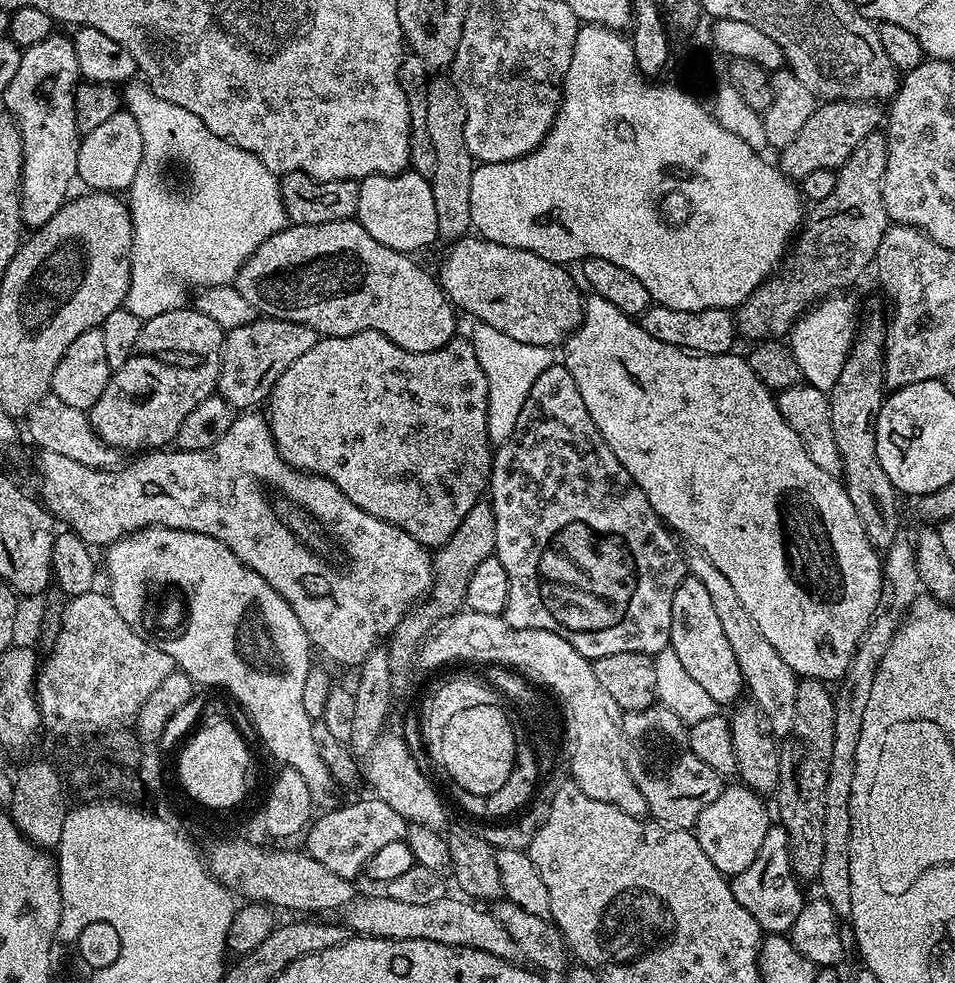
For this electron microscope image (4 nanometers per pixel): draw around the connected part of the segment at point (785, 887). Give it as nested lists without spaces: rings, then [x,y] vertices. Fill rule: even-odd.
[[[779,822],[773,823],[766,838],[762,838],[762,850],[758,850],[758,858],[754,858],[754,862],[750,862],[742,874],[731,877],[730,883],[734,898],[738,898],[738,906],[746,906],[746,910],[754,914],[760,929],[768,934],[791,933],[794,918],[798,918],[806,903],[806,895],[800,889],[801,881],[792,869],[788,835]]]

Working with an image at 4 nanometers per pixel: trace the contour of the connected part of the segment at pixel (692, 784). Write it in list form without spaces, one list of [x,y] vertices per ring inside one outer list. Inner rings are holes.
[[[659,702],[646,710],[637,712],[625,712],[622,722],[622,734],[624,735],[624,763],[623,771],[626,773],[631,787],[635,789],[639,796],[646,798],[646,809],[653,812],[655,819],[659,823],[666,824],[670,828],[695,829],[698,822],[698,814],[718,798],[722,787],[722,777],[710,770],[694,750],[690,750],[688,741],[689,725],[684,724],[674,710],[666,710]]]

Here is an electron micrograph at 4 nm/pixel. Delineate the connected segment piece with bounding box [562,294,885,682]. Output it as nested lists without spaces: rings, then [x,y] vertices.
[[[595,294],[585,299],[580,327],[575,328],[564,341],[562,351],[563,366],[570,370],[570,378],[574,378],[574,383],[578,385],[578,394],[582,394],[586,410],[590,410],[590,418],[594,418],[594,426],[598,426],[602,438],[606,438],[610,450],[614,450],[618,462],[626,466],[630,478],[634,478],[642,494],[646,494],[656,515],[677,537],[685,536],[695,551],[710,558],[710,562],[714,562],[714,566],[718,566],[718,570],[730,578],[734,594],[738,594],[742,606],[746,606],[746,614],[754,618],[754,626],[762,630],[762,638],[766,638],[766,642],[770,642],[770,646],[782,654],[782,662],[786,662],[786,666],[790,666],[797,677],[825,682],[839,681],[854,658],[862,634],[880,609],[885,585],[882,556],[864,532],[862,518],[858,518],[858,510],[854,510],[854,502],[850,502],[843,483],[837,477],[826,474],[826,470],[820,469],[810,459],[810,454],[806,454],[802,438],[798,438],[798,434],[790,430],[790,422],[782,418],[773,390],[759,380],[749,361],[743,355],[736,356],[732,352],[723,352],[720,356],[702,356],[666,342],[658,342],[654,334],[646,334],[643,323]]]

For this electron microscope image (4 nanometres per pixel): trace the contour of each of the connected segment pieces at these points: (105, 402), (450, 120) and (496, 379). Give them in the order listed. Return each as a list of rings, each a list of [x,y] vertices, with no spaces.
[[[174,306],[166,314],[158,314],[143,321],[132,357],[128,359],[126,366],[113,371],[106,390],[102,390],[102,398],[98,398],[98,402],[94,402],[88,412],[88,421],[92,423],[98,438],[124,454],[140,454],[145,450],[160,450],[171,445],[186,414],[190,414],[190,410],[194,410],[194,406],[198,406],[202,398],[216,392],[224,333],[225,329],[220,328],[218,322],[206,318],[206,314],[199,312],[195,306]]]
[[[433,79],[426,98],[426,131],[434,146],[435,169],[430,177],[434,194],[434,211],[438,213],[438,237],[455,242],[473,231],[470,218],[470,178],[474,161],[466,150],[466,106],[451,79]]]
[[[476,322],[471,325],[470,339],[478,354],[478,362],[486,374],[488,387],[488,437],[493,445],[499,446],[507,442],[510,434],[514,434],[514,426],[518,426],[518,414],[522,414],[522,406],[530,394],[530,386],[542,370],[546,370],[554,362],[551,348],[530,346],[526,342],[514,342],[514,338],[502,334],[502,330],[494,330],[494,326]]]

